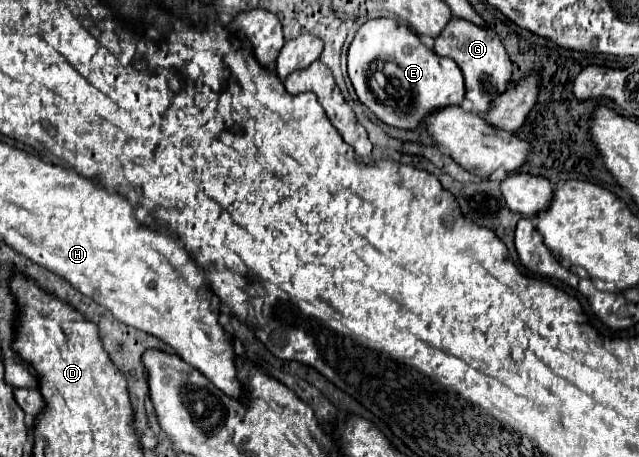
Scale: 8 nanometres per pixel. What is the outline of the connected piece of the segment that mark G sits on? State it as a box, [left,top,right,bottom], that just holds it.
[433,17,511,115]

